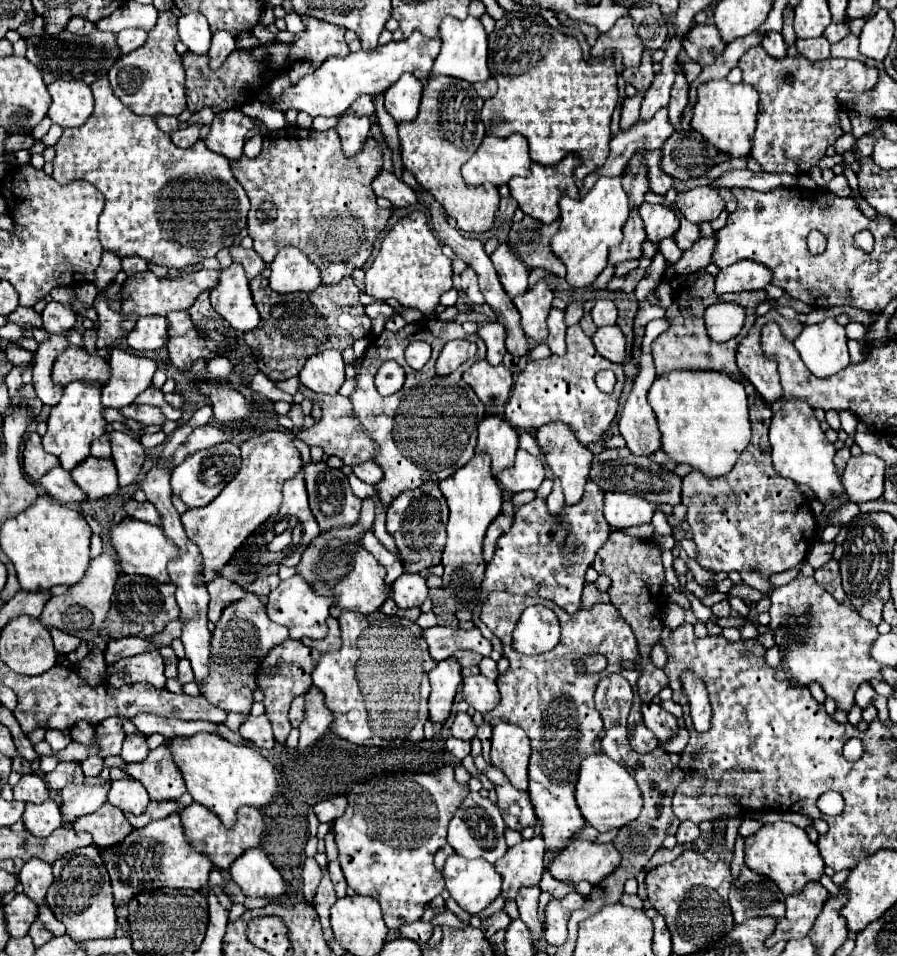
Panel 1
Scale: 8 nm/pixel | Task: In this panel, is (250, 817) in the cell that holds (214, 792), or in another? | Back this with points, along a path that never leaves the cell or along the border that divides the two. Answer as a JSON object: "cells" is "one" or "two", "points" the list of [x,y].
{"cells":"two","points":[[231,828],[236,823],[237,811],[242,806],[253,806],[259,809]]}

